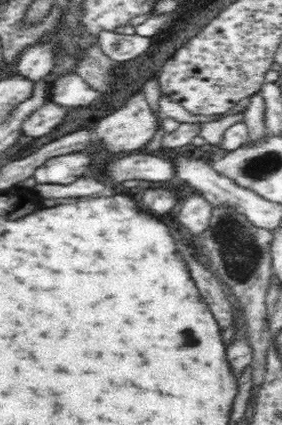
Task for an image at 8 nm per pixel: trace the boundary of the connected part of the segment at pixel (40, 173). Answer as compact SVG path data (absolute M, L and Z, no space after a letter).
M81 151L69 156L49 158L32 172L33 180L37 184L69 184L77 177L88 174L91 161L91 158Z

